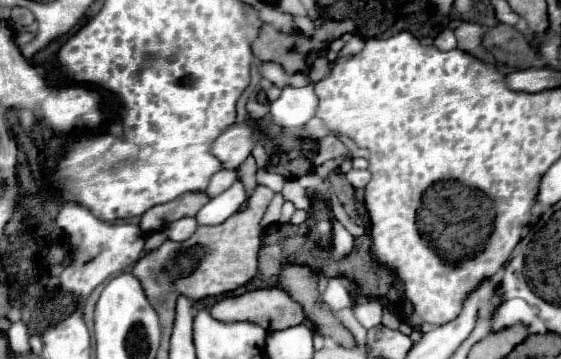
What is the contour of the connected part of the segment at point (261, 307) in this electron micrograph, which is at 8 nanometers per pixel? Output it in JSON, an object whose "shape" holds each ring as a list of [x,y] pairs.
{"shape":[[[267,287],[267,289],[255,289],[251,293],[243,293],[239,297],[225,297],[221,301],[217,301],[211,307],[211,317],[217,321],[249,321],[249,323],[257,323],[263,329],[267,329],[267,333],[275,333],[275,331],[283,331],[295,325],[301,325],[305,321],[305,313],[301,311],[301,305],[295,303],[283,289],[277,287]]]}

